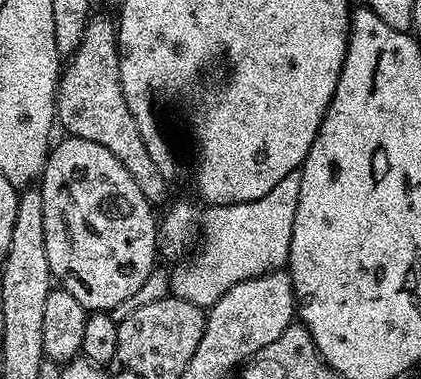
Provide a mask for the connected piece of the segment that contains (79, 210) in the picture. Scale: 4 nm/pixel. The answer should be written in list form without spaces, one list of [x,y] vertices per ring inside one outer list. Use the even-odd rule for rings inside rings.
[[[64,136],[64,139],[60,143],[58,142],[49,149],[48,159],[44,162],[44,173],[38,182],[38,188],[42,192],[42,216],[46,216],[46,260],[50,260],[53,279],[59,283],[62,289],[70,292],[70,296],[74,296],[74,300],[78,300],[78,304],[82,304],[85,310],[112,312],[115,311],[115,306],[130,301],[147,284],[148,277],[151,276],[152,269],[156,266],[158,218],[157,215],[152,215],[153,203],[148,202],[146,196],[142,196],[142,191],[138,188],[138,184],[134,184],[130,172],[126,172],[126,168],[122,168],[122,164],[118,164],[118,159],[112,153],[106,152],[106,148],[102,148],[102,144],[94,144],[94,140],[82,140],[71,136]]]

